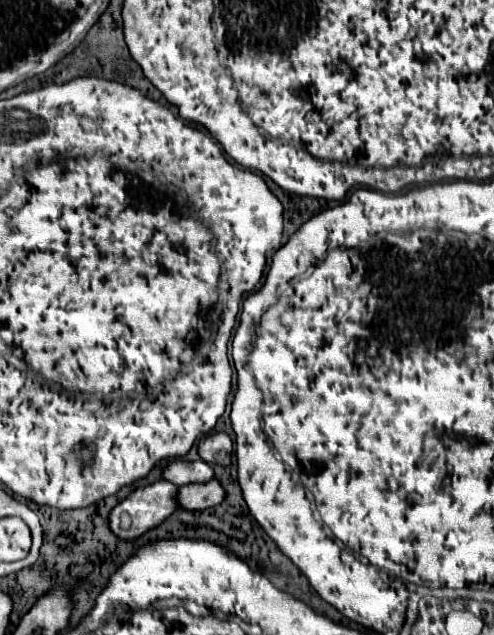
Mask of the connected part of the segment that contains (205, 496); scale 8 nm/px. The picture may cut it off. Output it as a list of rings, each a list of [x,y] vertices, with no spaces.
[[[211,479],[207,483],[193,483],[193,485],[179,487],[177,501],[185,509],[207,509],[207,507],[223,503],[225,495],[227,493],[225,493],[221,481]]]

